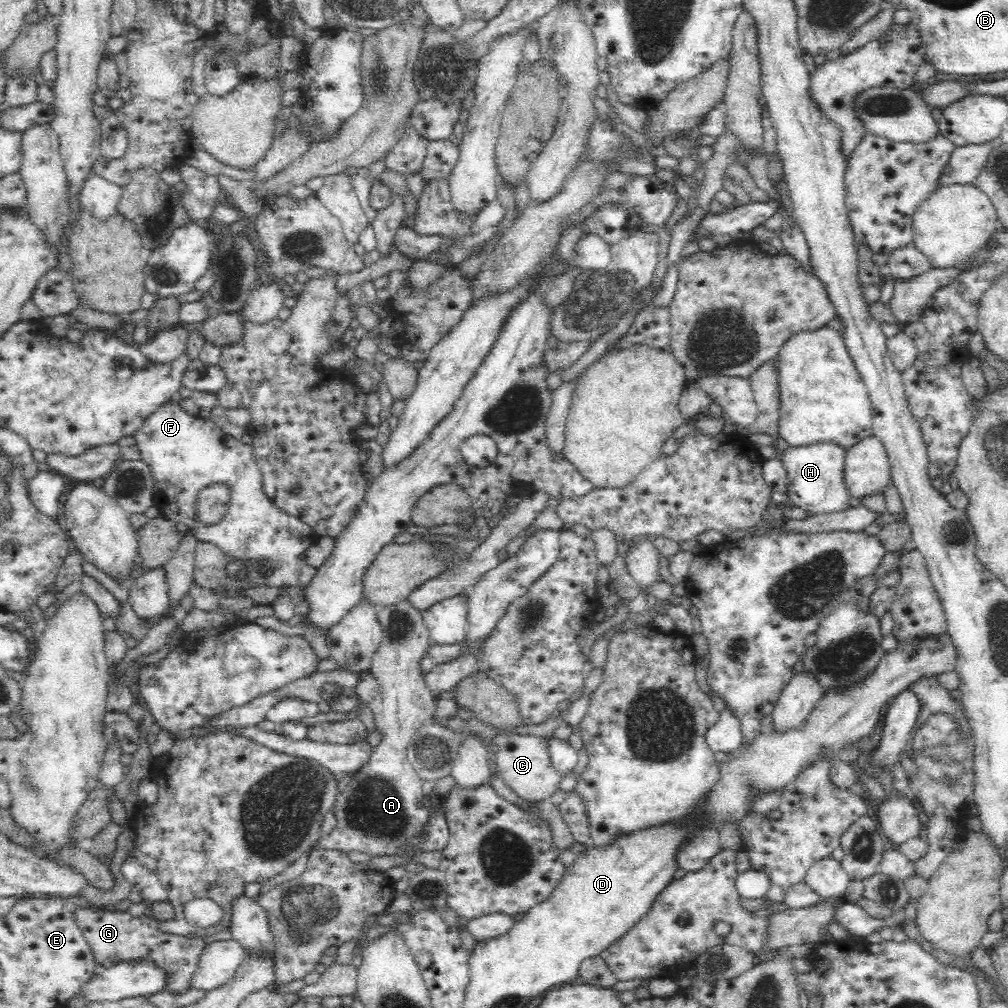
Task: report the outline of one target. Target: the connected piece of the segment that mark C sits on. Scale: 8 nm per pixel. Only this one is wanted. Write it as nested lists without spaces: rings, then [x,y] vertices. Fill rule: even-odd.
[[[546,729],[538,735],[503,734],[494,741],[499,747],[495,756],[497,772],[502,780],[525,801],[541,801],[550,799],[558,790],[563,777],[554,769],[549,755],[550,732]]]

